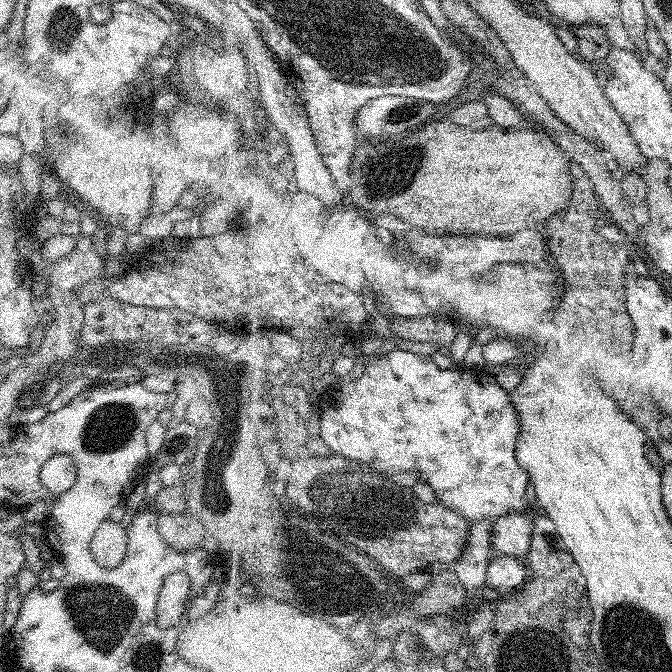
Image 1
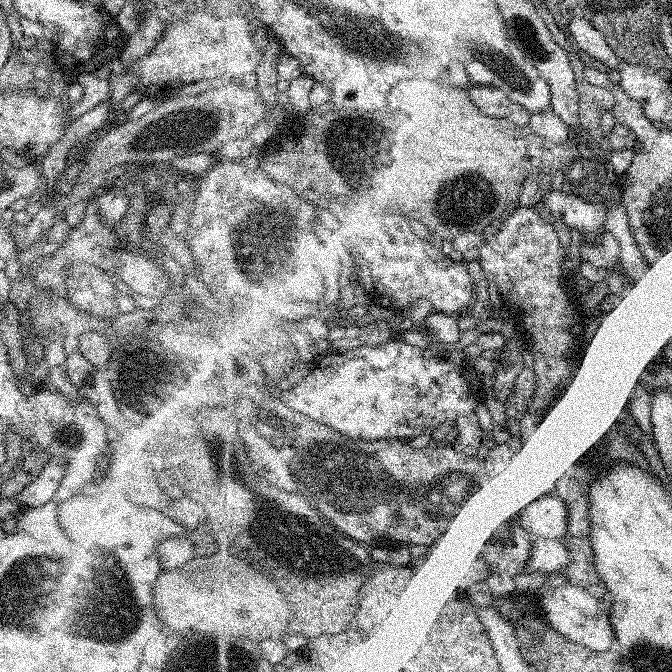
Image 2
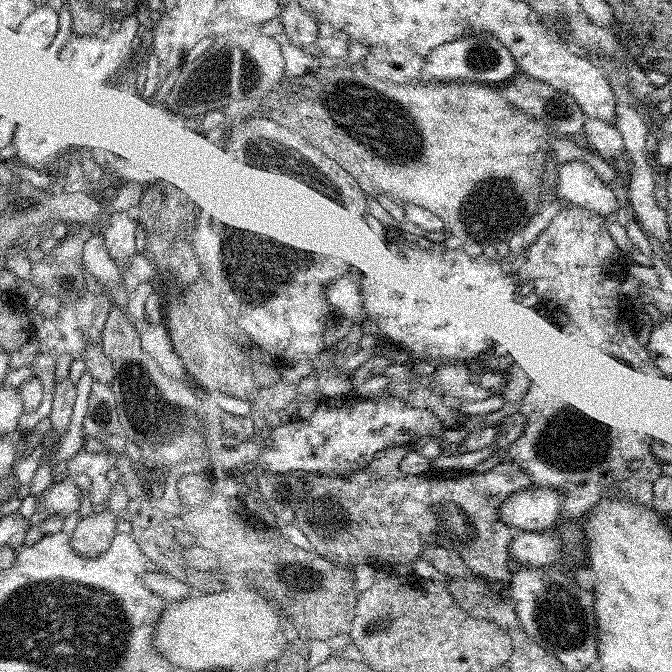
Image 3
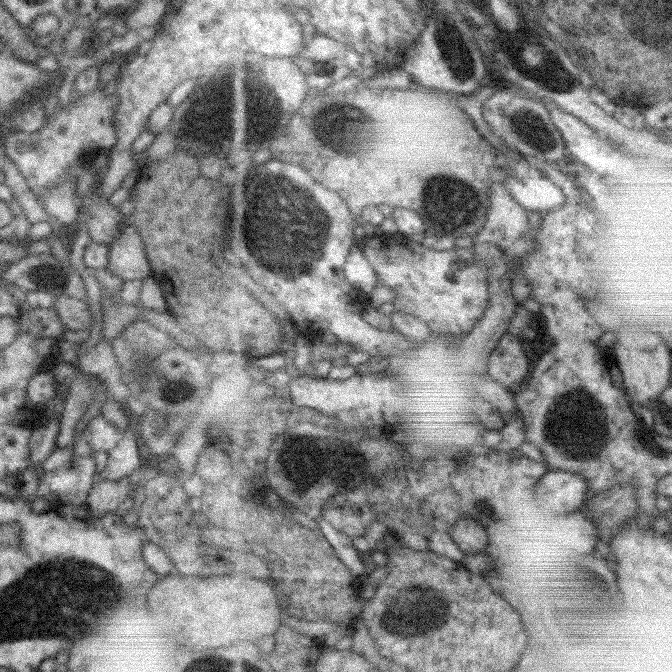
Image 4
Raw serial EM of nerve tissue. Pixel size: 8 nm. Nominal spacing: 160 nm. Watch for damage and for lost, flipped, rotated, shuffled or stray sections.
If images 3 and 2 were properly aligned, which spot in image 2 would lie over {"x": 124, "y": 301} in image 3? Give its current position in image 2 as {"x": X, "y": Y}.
{"x": 108, "y": 280}

